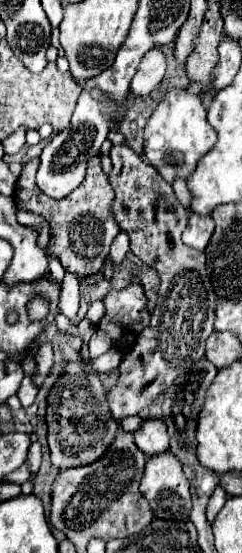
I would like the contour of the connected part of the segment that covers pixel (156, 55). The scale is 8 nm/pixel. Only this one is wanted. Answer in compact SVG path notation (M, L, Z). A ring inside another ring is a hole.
M158 47L150 49L150 51L144 55L144 61L140 63L140 69L136 71L130 89L132 89L138 97L144 97L144 95L152 93L152 91L160 85L160 81L162 81L164 73L166 73L166 65L168 65L168 63L166 63L164 53L162 53Z

